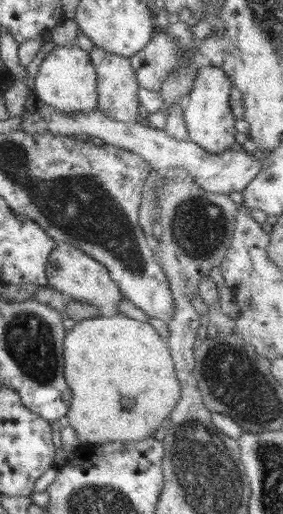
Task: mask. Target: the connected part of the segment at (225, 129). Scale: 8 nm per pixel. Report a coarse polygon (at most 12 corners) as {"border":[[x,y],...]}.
{"border":[[199,68],[185,100],[189,140],[207,153],[237,147],[233,83]]}

